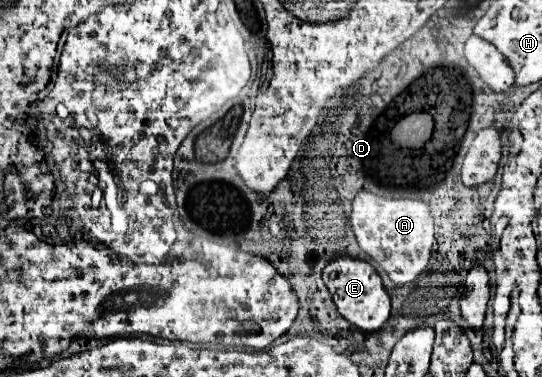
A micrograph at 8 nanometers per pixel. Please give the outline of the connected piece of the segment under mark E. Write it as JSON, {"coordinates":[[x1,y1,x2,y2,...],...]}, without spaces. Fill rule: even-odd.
{"coordinates":[[341,256,341,258,333,260,329,264,329,268,323,270,323,280,333,296,333,302,337,306,339,314,349,324,353,324,355,328,359,328,365,334,377,332,385,326,385,322,389,320,389,314,391,314,389,294,385,292,381,278,371,264,367,264,363,260,349,258,349,256]]}

